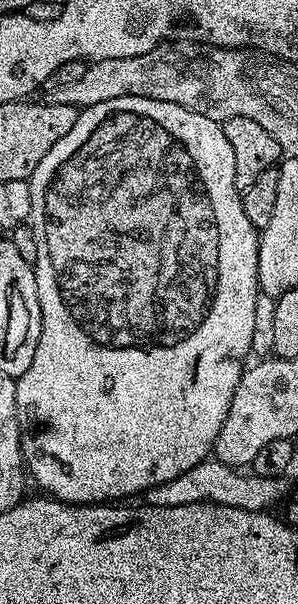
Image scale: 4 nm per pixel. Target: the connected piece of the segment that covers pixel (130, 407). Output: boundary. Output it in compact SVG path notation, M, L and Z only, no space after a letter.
M112 98L112 102L100 102L91 108L79 111L76 122L48 154L40 161L40 166L29 178L32 190L32 214L29 223L36 234L36 262L32 265L36 286L38 287L38 301L42 315L42 333L40 342L36 346L36 354L32 358L32 366L23 376L16 380L16 410L18 411L18 425L22 428L22 459L29 475L43 488L43 493L49 494L53 499L63 500L66 504L104 504L107 502L122 502L125 496L145 494L150 488L160 486L161 483L171 482L177 475L191 470L202 460L213 453L214 443L220 434L220 426L224 418L228 418L228 406L232 406L232 394L240 382L247 363L246 356L251 355L252 326L255 325L256 300L258 290L258 238L259 233L252 222L248 220L242 209L240 190L234 185L234 163L232 162L232 146L228 138L224 138L224 130L219 121L204 118L204 114L196 114L192 110L184 110L184 106L176 106L172 102L160 102L152 98Z

